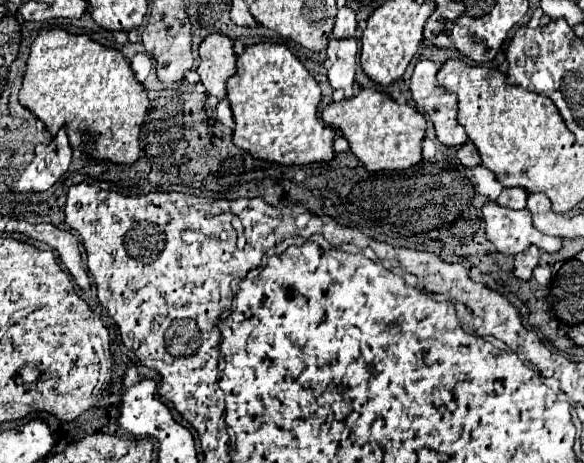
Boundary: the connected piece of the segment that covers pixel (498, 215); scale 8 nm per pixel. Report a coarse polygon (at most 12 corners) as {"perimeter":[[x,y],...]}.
{"perimeter":[[485,202],[485,236],[501,254],[531,244],[547,254],[563,238],[535,230],[529,210]]}

